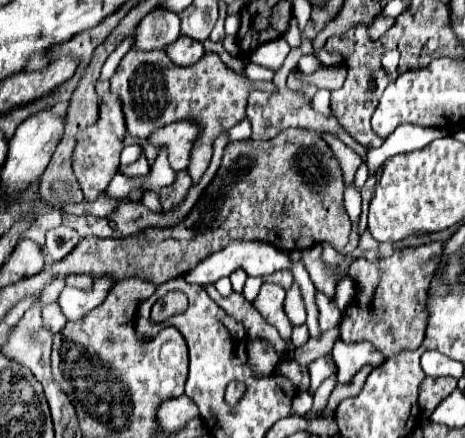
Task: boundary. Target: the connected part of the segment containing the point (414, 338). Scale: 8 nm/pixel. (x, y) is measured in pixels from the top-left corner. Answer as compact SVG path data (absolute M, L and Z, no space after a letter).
M435 240L418 248L396 250L390 258L378 262L354 260L350 264L350 278L358 280L360 292L356 302L346 310L340 322L340 336L344 342L370 340L380 352L390 358L400 350L414 350L422 344L426 332L426 296L430 282L442 258L442 242Z

